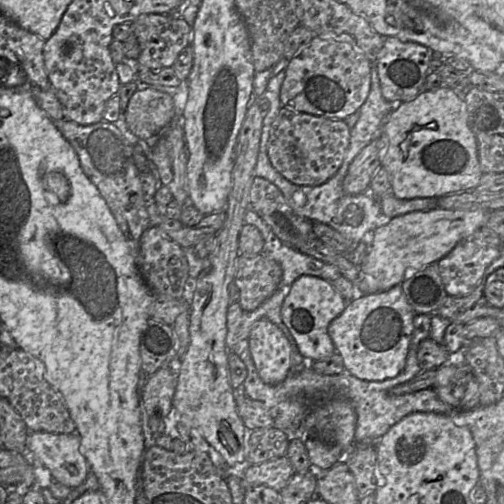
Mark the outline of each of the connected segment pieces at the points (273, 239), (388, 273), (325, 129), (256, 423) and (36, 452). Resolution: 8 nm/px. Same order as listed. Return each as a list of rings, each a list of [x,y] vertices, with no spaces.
[[[253,210],[246,211],[244,222],[259,229],[264,240],[260,254],[275,260],[282,268],[281,286],[291,286],[302,275],[334,281],[343,277],[333,264],[325,263],[282,242],[265,221]]]
[[[434,208],[391,218],[386,224],[375,229],[371,235],[370,246],[361,264],[368,291],[359,293],[373,294],[388,290],[400,285],[427,265],[438,262],[458,243],[471,239],[476,231],[486,227],[490,212],[485,209],[445,210]]]
[[[282,107],[271,126],[268,156],[272,166],[297,185],[318,186],[341,167],[350,143],[350,129],[344,120],[329,119]]]
[[[243,386],[233,389],[237,412],[248,431],[263,427],[275,427],[269,409],[264,403],[250,399]]]
[[[30,432],[27,453],[48,468],[53,477],[71,489],[80,486],[89,471],[81,452],[80,436],[49,432]]]

